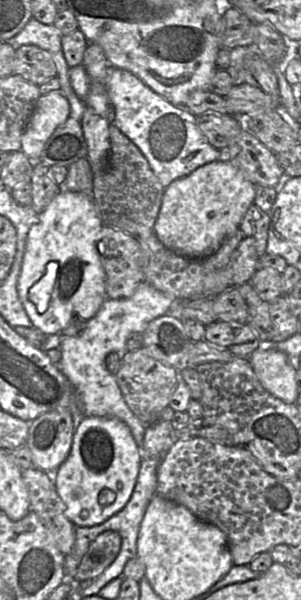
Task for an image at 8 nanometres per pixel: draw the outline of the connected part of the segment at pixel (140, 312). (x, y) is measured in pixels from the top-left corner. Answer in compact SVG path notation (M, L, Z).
M142 282L135 293L126 299L106 298L94 317L86 323L86 328L76 336L62 336L59 364L55 364L73 386L79 410L84 416L117 418L131 430L137 446L141 449L147 425L130 410L117 384L105 363L109 353L116 352L122 358L127 350L127 340L132 333L143 333L148 324L168 313L175 300L158 291L147 282Z

